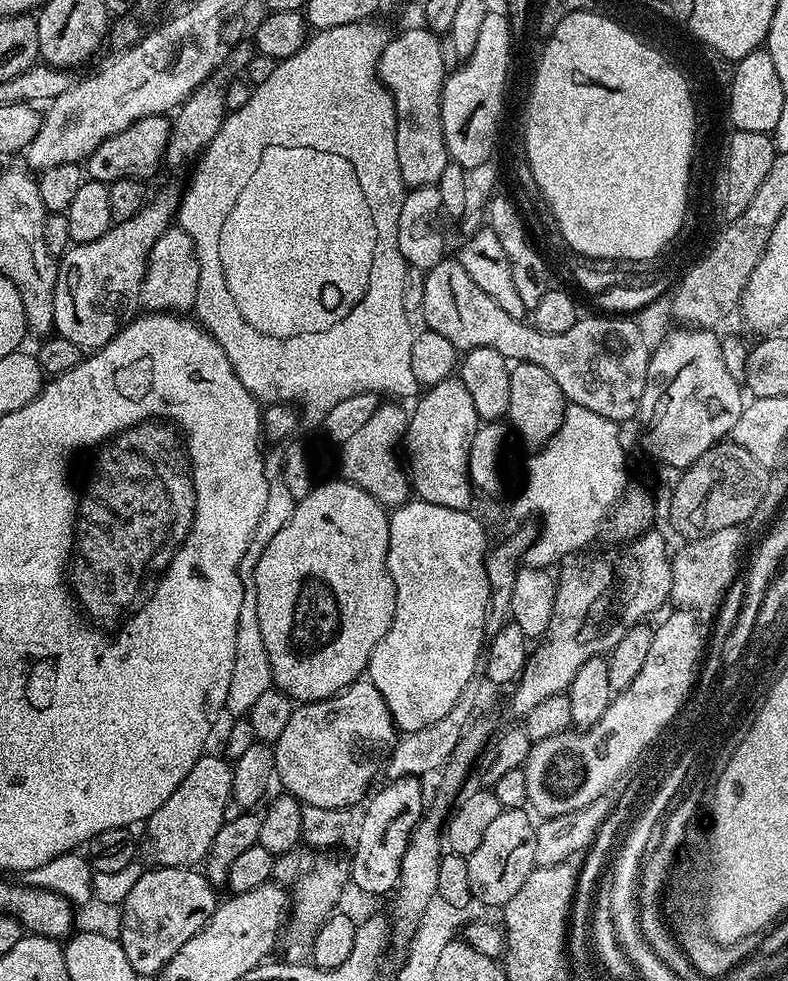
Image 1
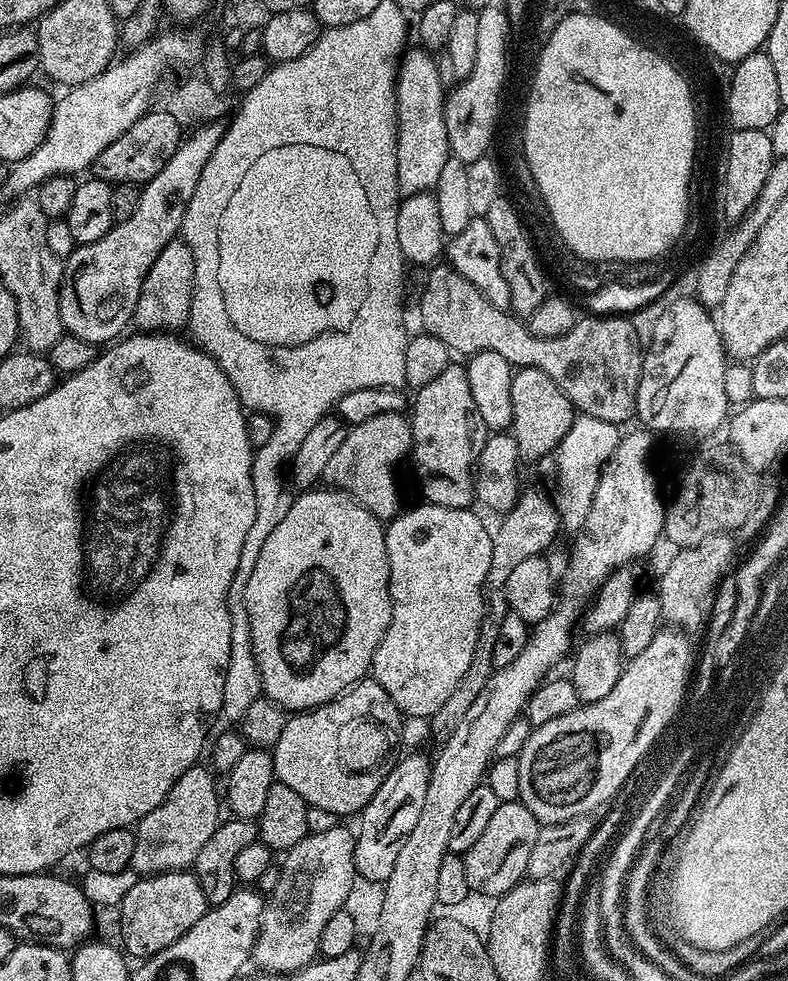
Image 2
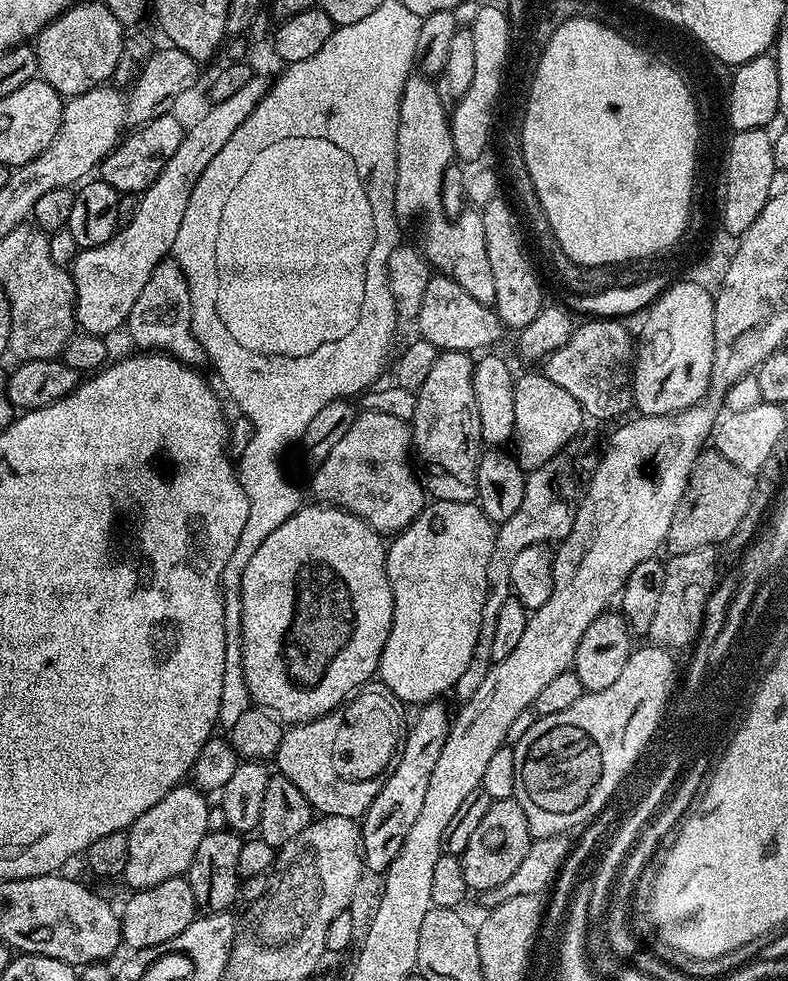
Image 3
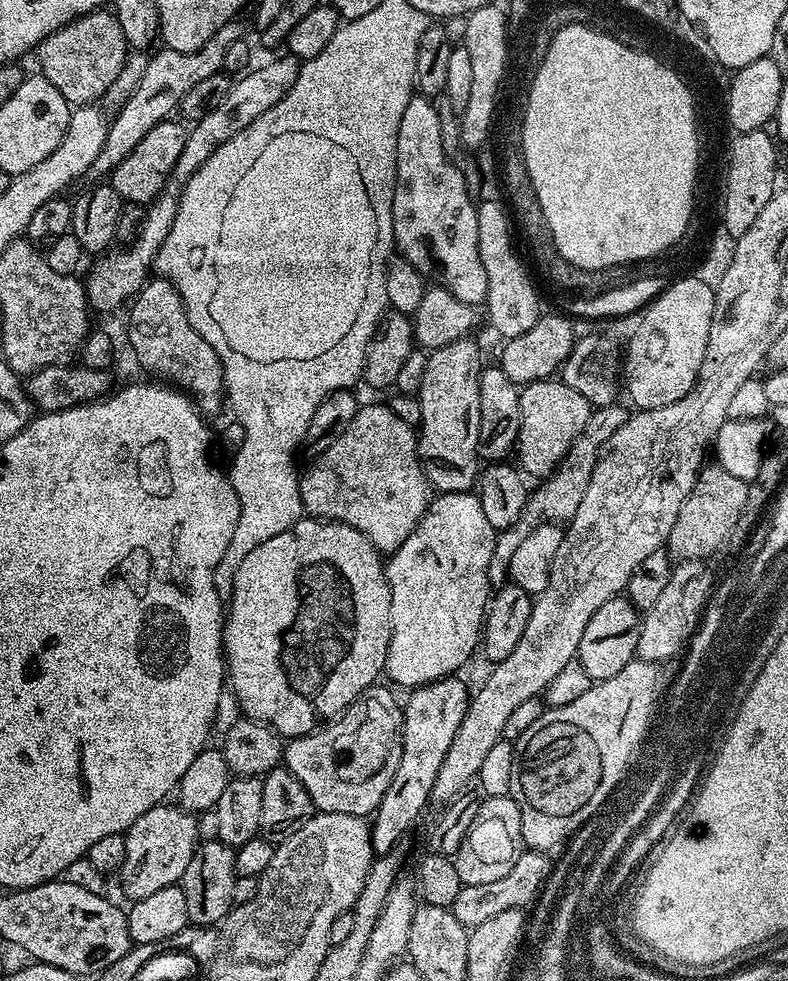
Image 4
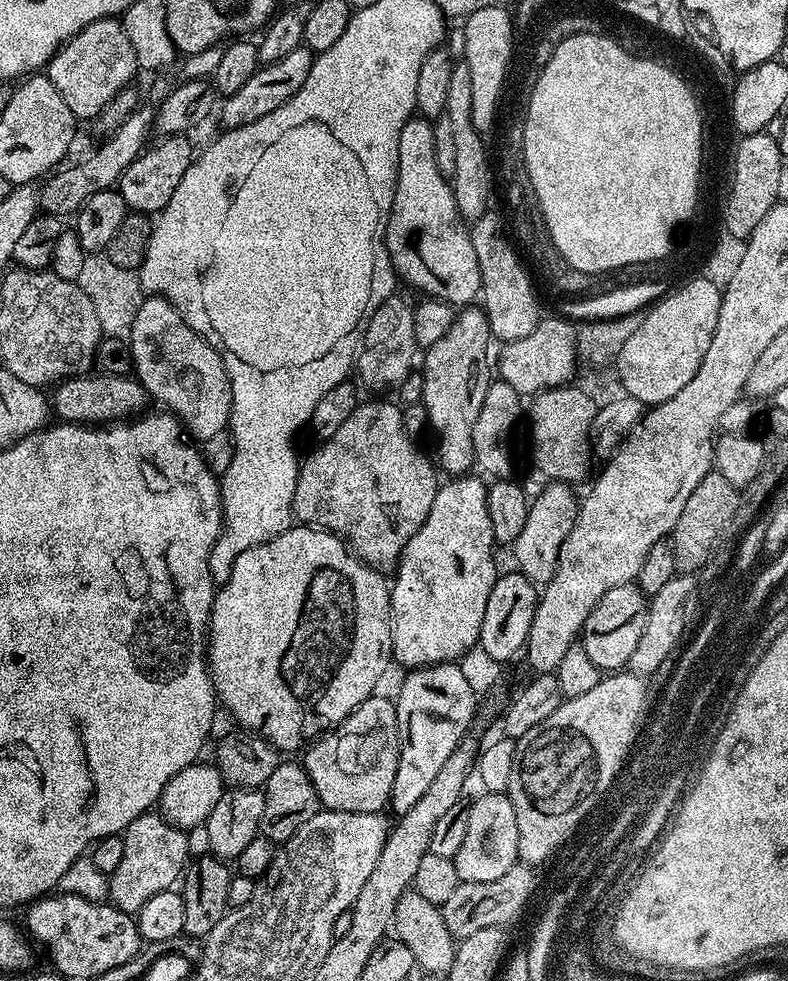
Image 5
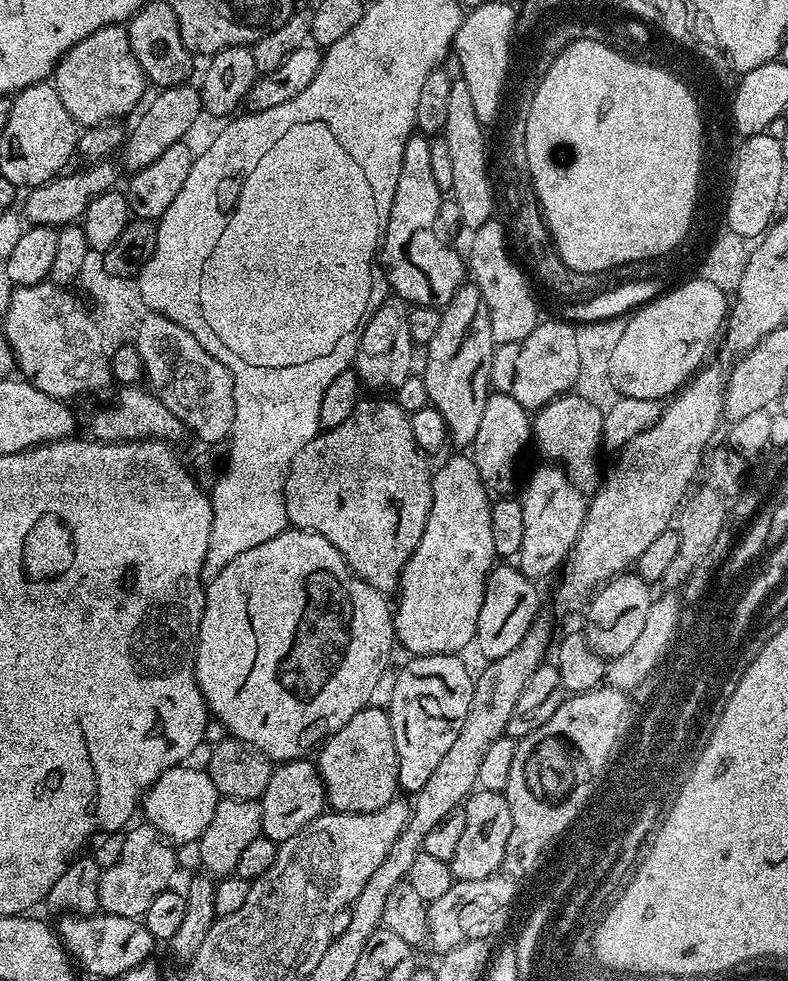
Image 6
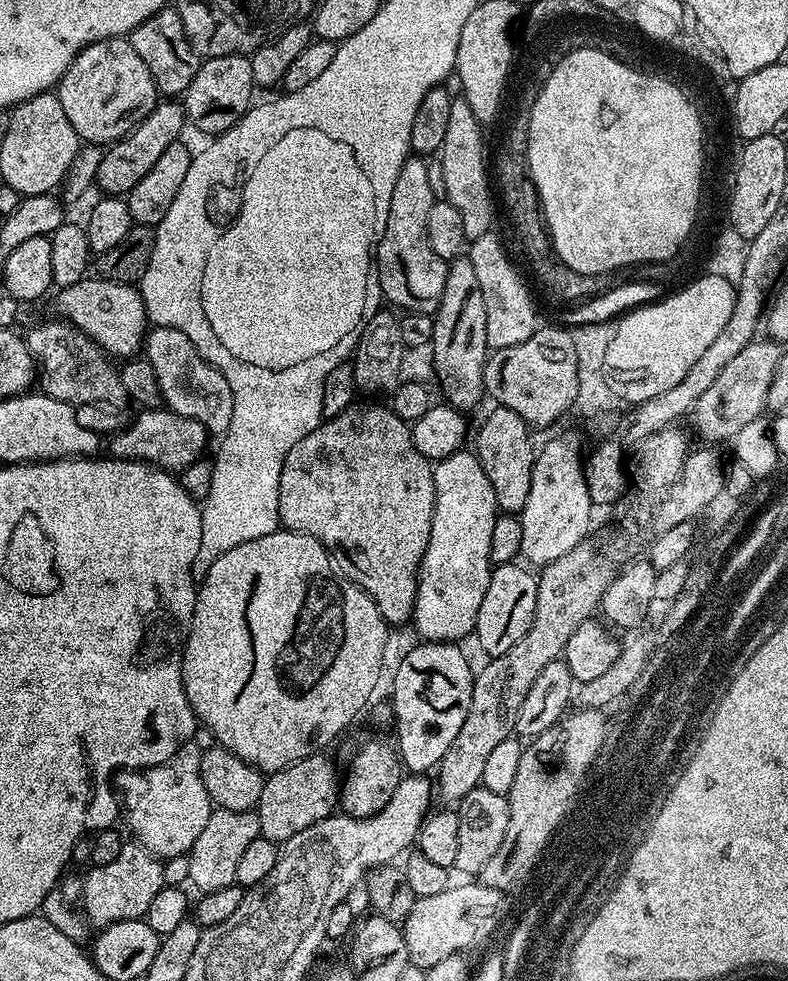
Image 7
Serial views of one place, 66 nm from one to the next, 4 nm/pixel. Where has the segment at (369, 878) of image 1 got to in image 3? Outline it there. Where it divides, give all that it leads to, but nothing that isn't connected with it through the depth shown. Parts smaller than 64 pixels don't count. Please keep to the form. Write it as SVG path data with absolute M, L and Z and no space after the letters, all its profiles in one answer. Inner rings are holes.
M433 702L425 704L419 709L416 721L411 721L404 738L404 749L400 755L398 766L390 778L386 778L386 786L378 790L378 798L370 802L370 806L364 811L362 819L359 821L360 829L360 855L365 869L368 868L377 874L388 871L390 862L398 858L398 850L402 850L402 842L406 842L406 834L410 834L410 826L414 826L414 821L418 819L418 813L422 811L422 801L426 799L426 786L430 782L430 774L438 762L438 754L442 754L442 746L448 737L450 727L450 712L443 708L443 703Z

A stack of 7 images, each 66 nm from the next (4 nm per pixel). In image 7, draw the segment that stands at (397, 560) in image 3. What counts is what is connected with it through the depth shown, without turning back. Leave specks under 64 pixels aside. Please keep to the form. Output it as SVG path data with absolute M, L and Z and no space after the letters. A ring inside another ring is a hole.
M461 450L450 454L445 460L435 461L434 478L434 514L430 526L430 542L426 554L420 563L420 579L416 581L416 605L412 611L411 623L416 624L416 632L424 642L460 642L463 636L471 637L478 622L478 609L486 595L486 586L490 586L490 574L493 570L490 554L490 534L498 515L494 486L486 478L480 459L475 451Z

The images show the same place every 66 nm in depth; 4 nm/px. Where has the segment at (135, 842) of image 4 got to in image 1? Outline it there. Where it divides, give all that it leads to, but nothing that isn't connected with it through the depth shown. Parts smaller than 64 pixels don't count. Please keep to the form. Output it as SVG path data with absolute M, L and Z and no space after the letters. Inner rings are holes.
M205 754L198 762L194 762L194 770L190 770L190 774L178 782L178 790L174 790L174 794L170 794L170 798L166 798L166 802L162 802L162 806L158 806L158 810L154 810L152 817L143 825L142 852L148 855L149 865L157 868L186 868L199 865L207 857L214 842L214 834L218 834L224 824L226 802L232 799L232 764L221 756Z

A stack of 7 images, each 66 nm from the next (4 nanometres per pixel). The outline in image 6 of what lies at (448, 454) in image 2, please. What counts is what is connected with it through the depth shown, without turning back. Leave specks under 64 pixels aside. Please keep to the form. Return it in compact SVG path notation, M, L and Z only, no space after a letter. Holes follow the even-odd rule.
M465 282L440 312L438 330L434 330L434 338L430 338L426 345L428 357L425 358L422 369L429 405L436 408L438 414L442 414L448 427L448 439L453 445L456 443L460 447L457 449L467 449L474 442L474 434L478 434L478 426L482 423L482 410L486 410L490 395L492 353L497 347L490 330L490 310L486 306L486 298L482 298L482 290L478 290L476 284Z

